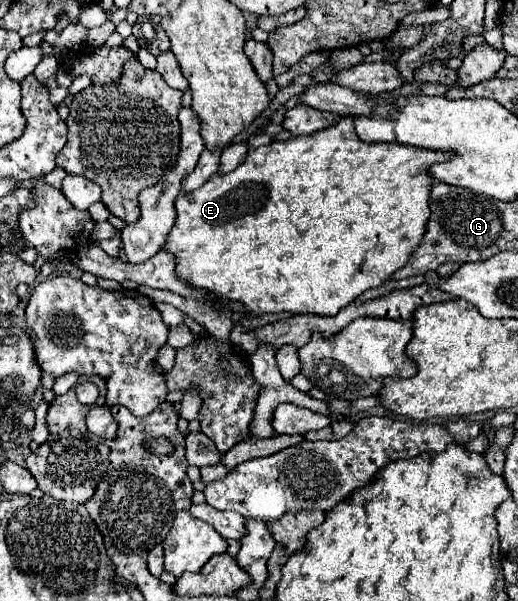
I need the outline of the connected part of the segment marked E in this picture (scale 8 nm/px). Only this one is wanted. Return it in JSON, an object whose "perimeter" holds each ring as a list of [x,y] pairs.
{"perimeter":[[[341,117],[335,125],[311,133],[311,135],[299,135],[291,137],[287,141],[273,141],[267,147],[249,149],[247,159],[231,173],[219,177],[213,175],[199,191],[193,191],[191,195],[179,195],[175,201],[177,209],[177,221],[171,229],[171,235],[167,239],[165,249],[171,251],[177,259],[177,275],[185,279],[193,287],[203,287],[211,291],[213,295],[241,301],[247,305],[247,309],[253,315],[259,313],[277,313],[277,311],[291,311],[291,313],[317,313],[317,315],[337,315],[343,307],[353,303],[361,293],[379,287],[383,281],[387,281],[397,269],[401,269],[409,259],[411,253],[421,245],[419,241],[425,235],[427,221],[431,217],[429,209],[429,195],[433,187],[433,177],[429,173],[429,167],[435,163],[443,163],[451,159],[451,151],[429,151],[421,147],[401,145],[401,143],[365,143],[357,139],[353,117]]]}

